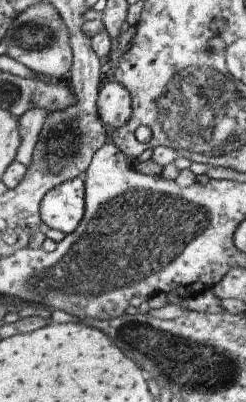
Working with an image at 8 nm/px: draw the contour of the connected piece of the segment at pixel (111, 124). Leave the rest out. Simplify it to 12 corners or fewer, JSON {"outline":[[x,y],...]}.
{"outline":[[117,80],[98,88],[96,104],[110,130],[132,114],[129,90]]}

